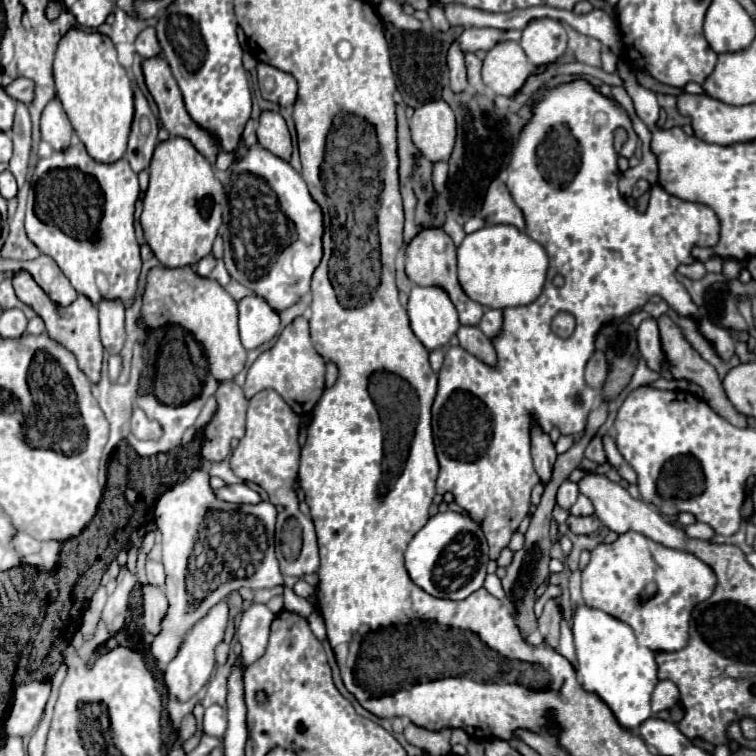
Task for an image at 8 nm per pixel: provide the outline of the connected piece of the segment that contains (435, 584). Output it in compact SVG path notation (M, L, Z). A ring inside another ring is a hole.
M439 512L413 536L405 550L405 568L411 580L435 598L465 600L483 586L487 576L489 548L483 530L471 518L457 512Z

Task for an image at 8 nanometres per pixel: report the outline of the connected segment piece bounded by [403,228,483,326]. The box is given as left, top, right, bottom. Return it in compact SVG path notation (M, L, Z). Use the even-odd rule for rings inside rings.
M423 228L411 242L403 246L405 250L405 274L409 276L411 282L417 286L441 286L447 290L449 298L457 306L459 312L459 322L475 326L479 324L483 316L483 306L473 302L459 286L457 282L457 260L455 260L455 244L453 240L445 234L443 228Z

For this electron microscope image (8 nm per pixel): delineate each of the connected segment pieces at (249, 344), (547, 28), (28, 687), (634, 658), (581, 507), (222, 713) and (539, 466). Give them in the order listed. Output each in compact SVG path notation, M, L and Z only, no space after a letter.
M247 296L239 302L239 332L247 350L273 340L281 330L281 318L261 296Z
M541 18L529 22L519 44L533 66L545 66L565 54L567 32L559 20Z
M35 680L17 686L13 694L13 706L5 722L5 732L11 736L25 736L33 732L43 716L49 694L51 684L47 680Z
M587 604L575 608L573 640L579 662L577 674L583 690L597 694L625 730L637 730L653 714L649 698L657 684L655 652L639 646L633 630L625 622L619 622L617 618Z
M579 494L577 502L571 506L569 512L571 512L573 516L591 516L591 514L595 512L595 508L593 508L593 504L591 504L591 500L589 500L587 496Z
M213 704L205 708L205 718L203 718L203 732L207 736L217 736L221 738L227 730L227 710L219 704Z
M533 430L533 434L531 434L531 454L533 454L535 472L539 474L541 484L543 486L549 484L557 454L555 454L555 448L553 448L549 436L543 434L541 430Z

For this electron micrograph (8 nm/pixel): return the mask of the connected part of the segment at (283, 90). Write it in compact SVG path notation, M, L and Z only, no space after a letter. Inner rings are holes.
M257 64L261 96L281 108L293 106L297 98L297 82L291 74L269 64Z

